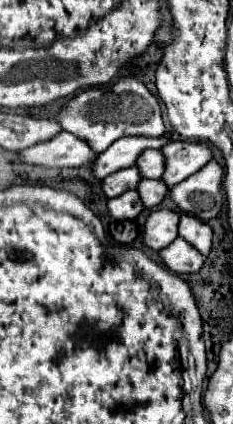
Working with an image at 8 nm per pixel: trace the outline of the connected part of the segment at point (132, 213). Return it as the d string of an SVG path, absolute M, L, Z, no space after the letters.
M127 191L115 199L111 199L107 203L109 213L117 219L117 221L125 221L125 219L135 219L141 211L143 211L143 201L139 199L139 191Z

